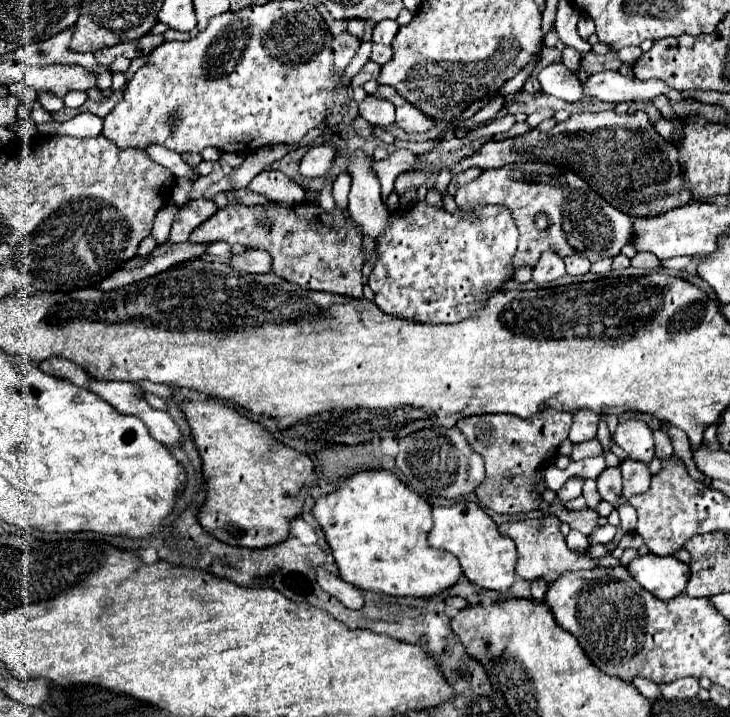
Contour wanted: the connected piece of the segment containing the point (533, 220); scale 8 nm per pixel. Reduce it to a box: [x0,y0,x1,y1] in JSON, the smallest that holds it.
[455,164,633,266]

